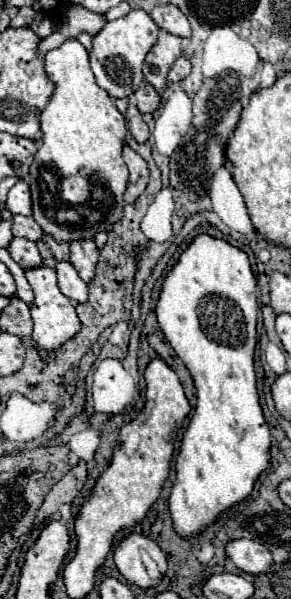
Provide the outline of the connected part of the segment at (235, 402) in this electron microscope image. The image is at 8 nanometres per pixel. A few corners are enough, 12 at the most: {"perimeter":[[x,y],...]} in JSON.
{"perimeter":[[199,235],[155,309],[197,387],[167,509],[247,499],[271,433],[249,257]]}

